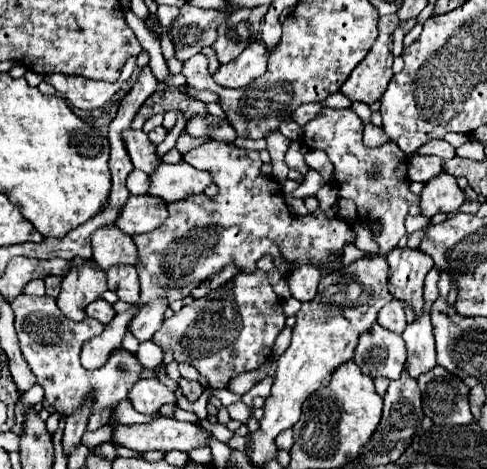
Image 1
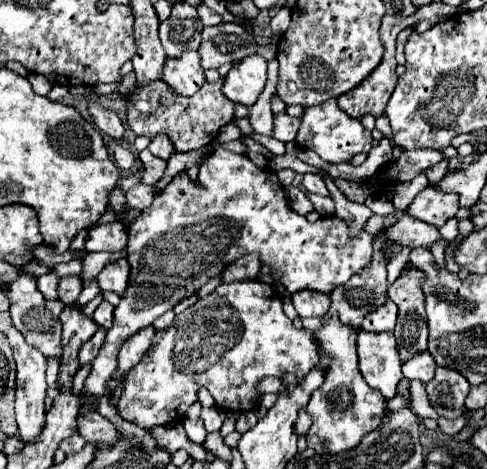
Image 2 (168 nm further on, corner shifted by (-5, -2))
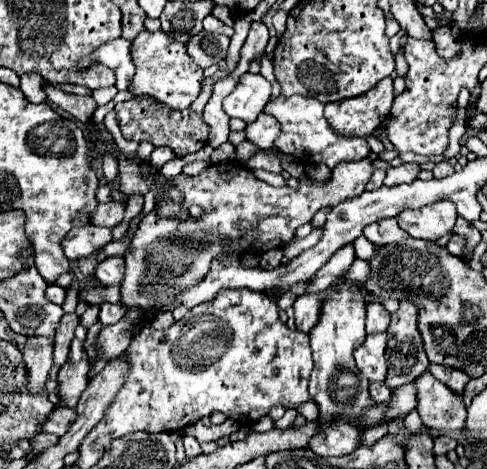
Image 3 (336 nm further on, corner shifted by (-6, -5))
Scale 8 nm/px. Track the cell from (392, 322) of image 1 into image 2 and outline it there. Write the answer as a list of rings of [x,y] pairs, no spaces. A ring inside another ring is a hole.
[[[387,299],[385,305],[381,305],[379,309],[371,311],[363,319],[361,329],[363,331],[393,331],[395,321],[397,321],[397,305]]]

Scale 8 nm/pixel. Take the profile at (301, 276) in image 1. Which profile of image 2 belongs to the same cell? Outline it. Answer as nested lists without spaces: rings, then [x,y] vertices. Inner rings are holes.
[[[295,293],[293,295],[293,305],[299,313],[299,317],[323,317],[331,305],[329,295],[319,295],[319,293]]]

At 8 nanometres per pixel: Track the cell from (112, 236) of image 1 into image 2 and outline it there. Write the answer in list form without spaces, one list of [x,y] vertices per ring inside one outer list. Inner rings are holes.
[[[121,221],[101,223],[89,229],[85,249],[91,251],[121,251],[127,247],[127,233]]]

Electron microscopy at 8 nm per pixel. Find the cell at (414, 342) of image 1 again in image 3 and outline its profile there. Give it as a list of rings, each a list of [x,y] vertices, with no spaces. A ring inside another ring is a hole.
[[[424,372],[424,376],[420,376],[420,380],[414,380],[412,384],[416,384],[416,410],[420,412],[426,426],[442,432],[464,430],[466,406],[462,398],[452,394],[430,372]]]

